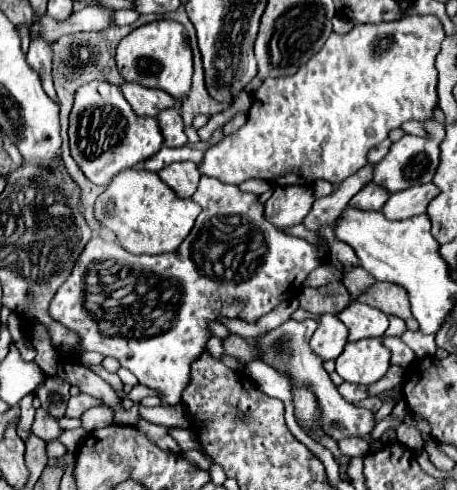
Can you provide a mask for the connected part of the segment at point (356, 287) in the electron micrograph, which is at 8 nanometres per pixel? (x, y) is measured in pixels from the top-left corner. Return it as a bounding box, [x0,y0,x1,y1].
[342,266,376,300]

